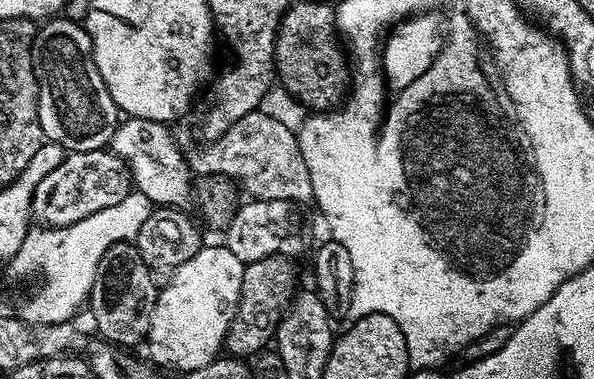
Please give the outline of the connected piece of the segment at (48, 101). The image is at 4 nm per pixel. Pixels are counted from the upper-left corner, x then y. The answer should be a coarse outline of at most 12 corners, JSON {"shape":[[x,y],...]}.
{"shape":[[65,17],[33,42],[41,134],[89,151],[119,112],[91,37]]}

